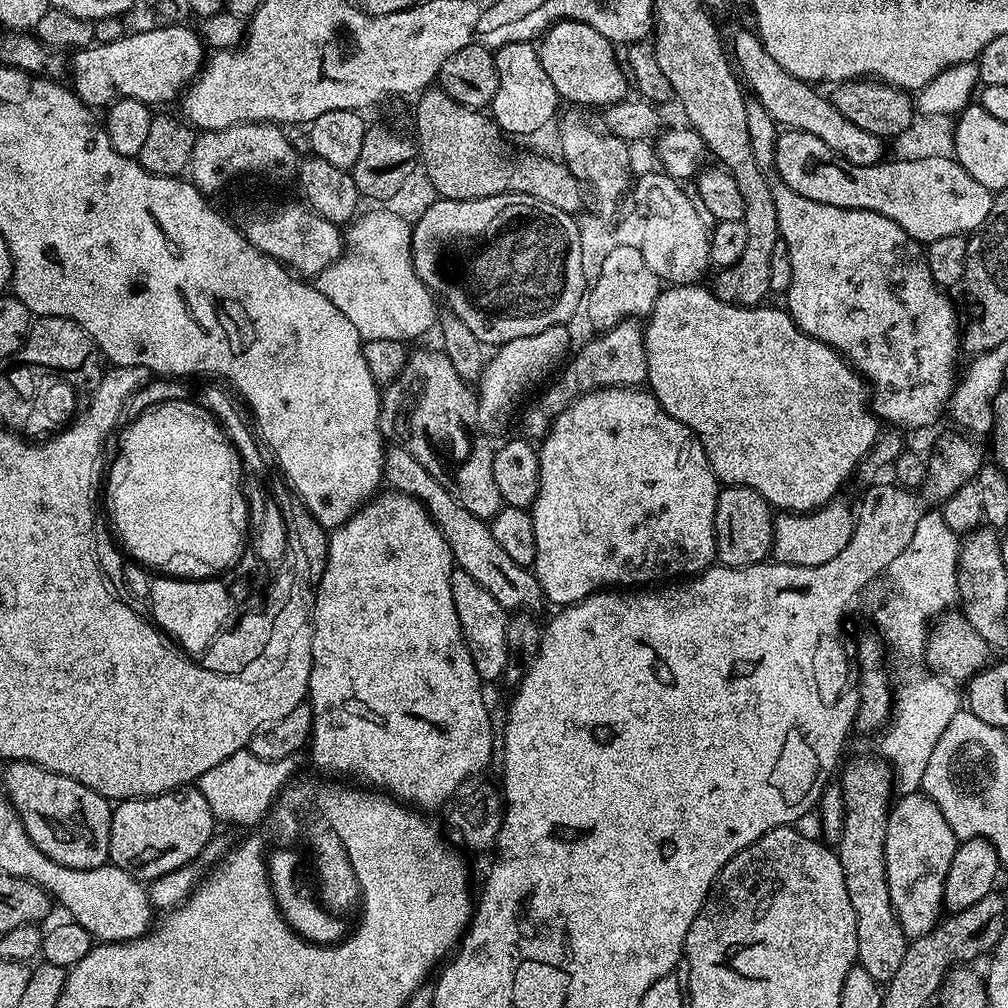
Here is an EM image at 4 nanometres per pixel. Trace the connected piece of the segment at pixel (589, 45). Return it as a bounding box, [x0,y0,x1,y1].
[538,20,630,106]

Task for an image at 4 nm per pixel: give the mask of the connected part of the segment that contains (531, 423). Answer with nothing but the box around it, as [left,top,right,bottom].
[523,319,648,438]

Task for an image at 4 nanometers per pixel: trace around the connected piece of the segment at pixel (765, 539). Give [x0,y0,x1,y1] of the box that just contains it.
[714,484,774,568]

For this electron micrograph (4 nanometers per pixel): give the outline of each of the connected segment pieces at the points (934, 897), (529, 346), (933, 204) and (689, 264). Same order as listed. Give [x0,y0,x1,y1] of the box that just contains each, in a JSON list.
[[884,791,957,941],[476,324,572,434],[776,130,993,245],[603,170,711,286]]

